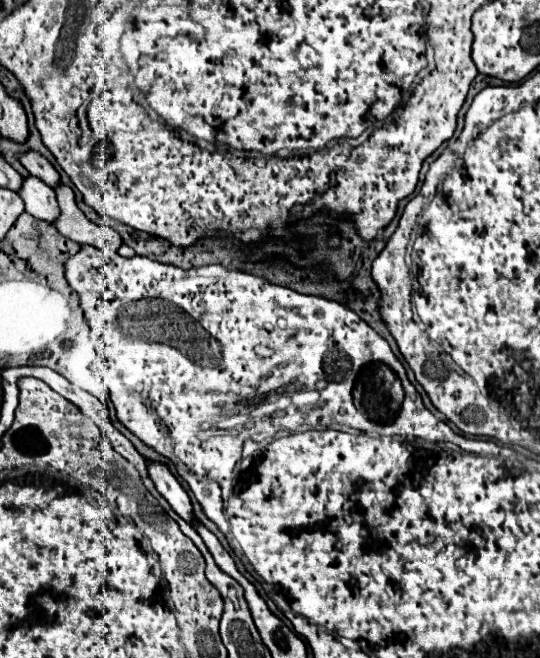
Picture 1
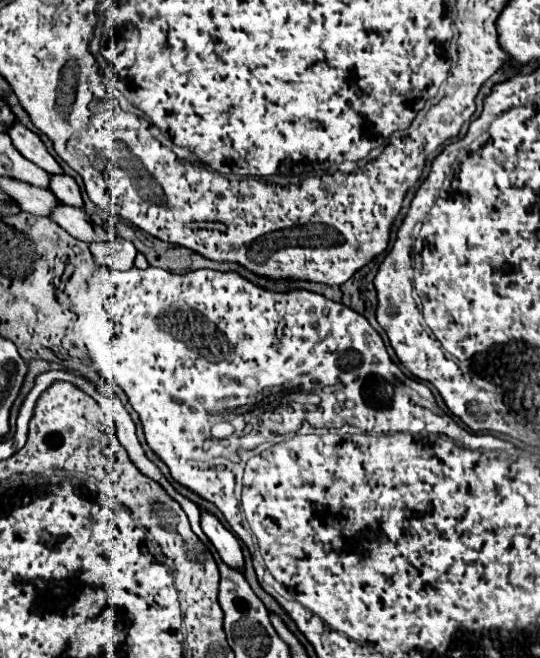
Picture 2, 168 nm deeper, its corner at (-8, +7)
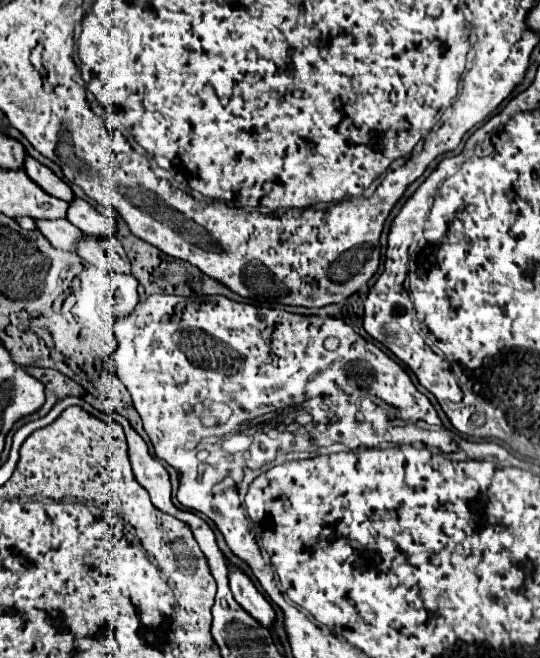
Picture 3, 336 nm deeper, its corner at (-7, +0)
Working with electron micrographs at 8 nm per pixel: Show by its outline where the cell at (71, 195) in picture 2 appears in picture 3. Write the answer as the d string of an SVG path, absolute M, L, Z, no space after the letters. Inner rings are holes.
M75 198L69 204L69 212L67 212L67 220L77 226L83 234L87 236L99 236L103 238L111 238L117 234L117 220L109 218L101 212L97 212L89 202Z

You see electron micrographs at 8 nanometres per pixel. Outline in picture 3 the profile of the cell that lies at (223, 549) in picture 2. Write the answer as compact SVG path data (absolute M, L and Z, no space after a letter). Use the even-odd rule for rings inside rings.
M229 564L229 578L231 578L231 592L235 596L235 600L241 604L241 608L245 612L249 612L263 628L273 630L275 624L275 610L271 608L271 604L257 592L257 588L253 586L253 582L235 566Z

